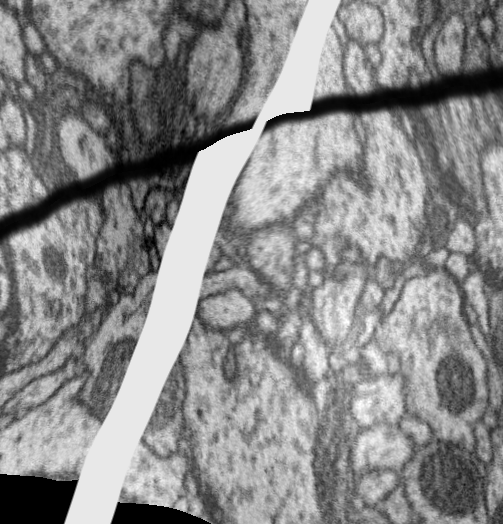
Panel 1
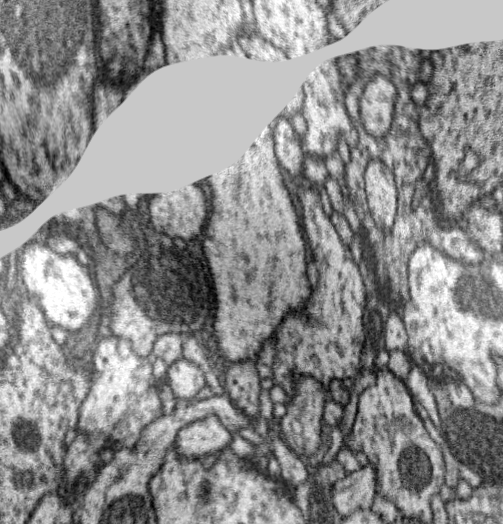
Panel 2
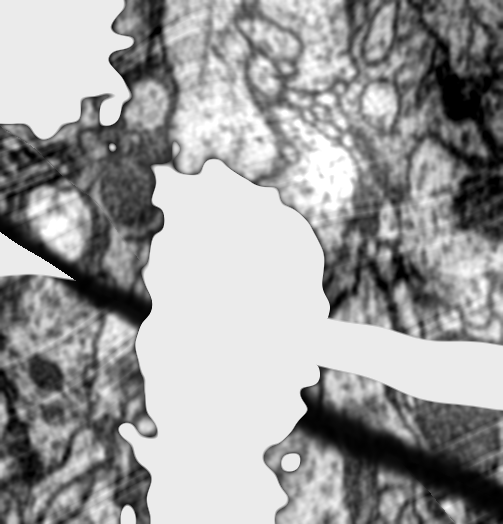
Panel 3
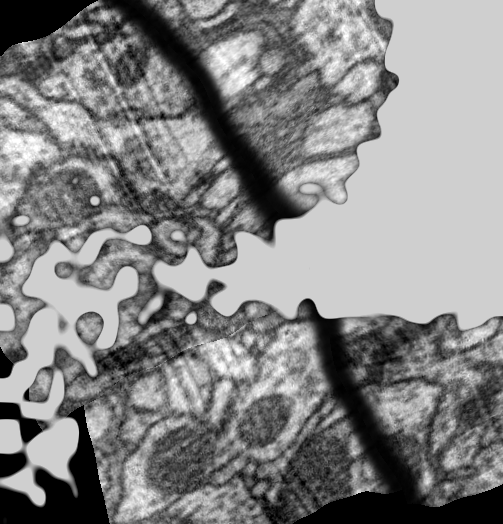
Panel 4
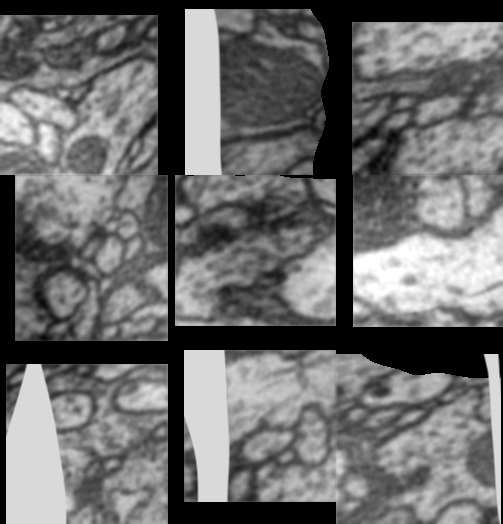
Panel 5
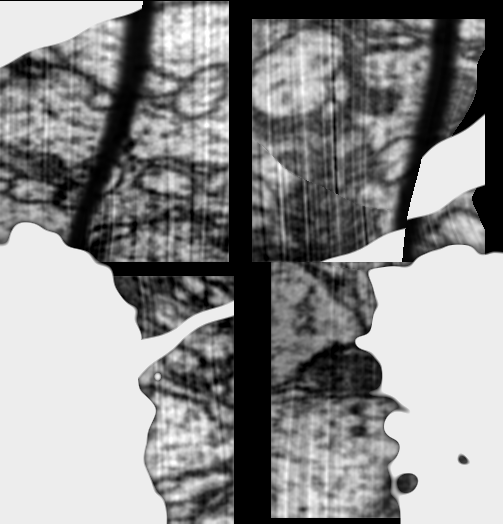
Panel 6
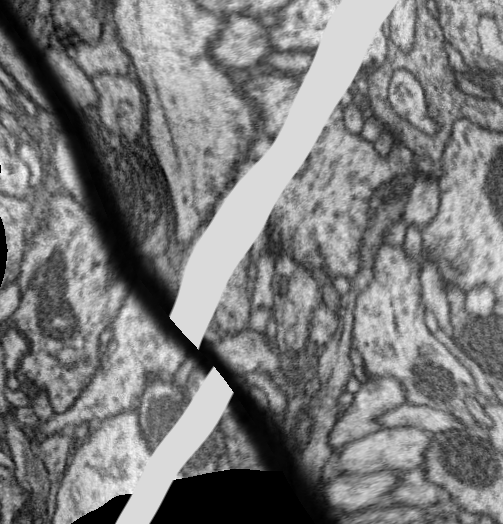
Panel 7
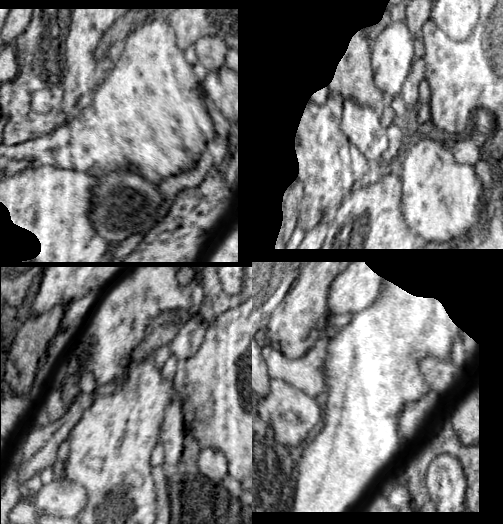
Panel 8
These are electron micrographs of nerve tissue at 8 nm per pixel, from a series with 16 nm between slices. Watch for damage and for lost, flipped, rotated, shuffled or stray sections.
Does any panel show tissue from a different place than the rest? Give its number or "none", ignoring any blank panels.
none

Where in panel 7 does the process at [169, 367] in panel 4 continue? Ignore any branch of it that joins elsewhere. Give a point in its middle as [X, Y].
[391, 448]

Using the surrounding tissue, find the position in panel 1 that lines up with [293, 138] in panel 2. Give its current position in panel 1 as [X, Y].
[363, 64]

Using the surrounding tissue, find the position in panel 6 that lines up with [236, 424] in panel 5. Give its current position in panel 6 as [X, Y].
[179, 58]

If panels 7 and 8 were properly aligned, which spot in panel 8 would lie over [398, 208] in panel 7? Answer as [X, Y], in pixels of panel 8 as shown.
[169, 336]

